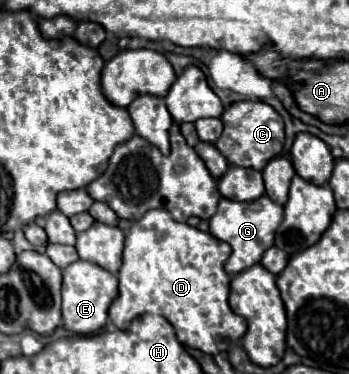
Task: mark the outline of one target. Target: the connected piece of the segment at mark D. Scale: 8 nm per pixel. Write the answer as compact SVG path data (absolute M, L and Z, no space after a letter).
M156 208L146 212L142 218L132 222L124 246L124 262L118 270L118 296L110 304L108 316L116 328L124 330L128 324L142 314L160 314L176 330L176 336L188 348L196 348L204 354L218 354L224 344L238 342L246 332L246 320L232 312L228 306L230 278L224 272L222 264L230 256L230 246L218 242L212 234L192 228L188 224L176 222L168 210Z

